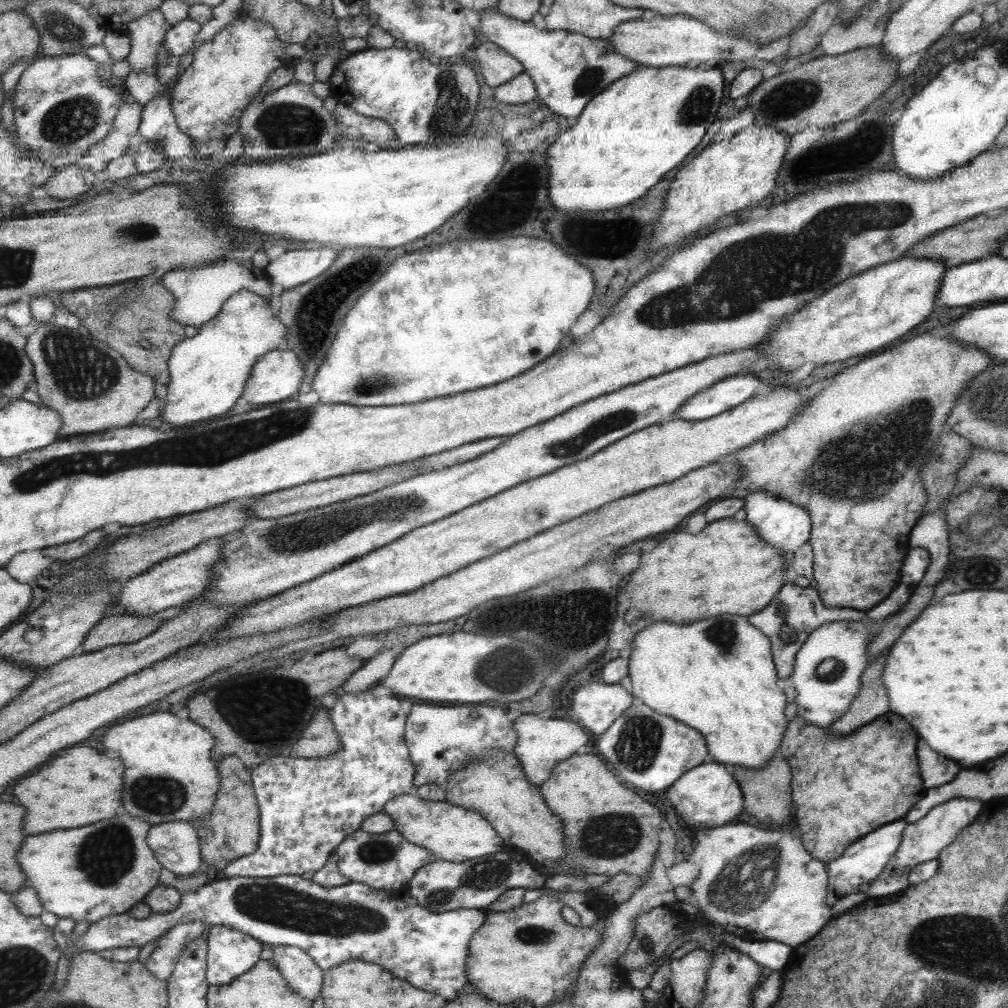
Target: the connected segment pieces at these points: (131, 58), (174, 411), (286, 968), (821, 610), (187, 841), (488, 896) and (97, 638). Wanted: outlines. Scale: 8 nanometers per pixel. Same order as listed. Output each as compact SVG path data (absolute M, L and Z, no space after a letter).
M155 8L139 19L125 23L129 37L130 53L127 57L133 72L154 74L155 55L170 27L160 11Z
M239 290L237 294L229 296L221 305L217 316L199 327L195 336L178 342L171 351L170 381L166 384L166 403L160 412L163 424L191 424L191 422L207 420L207 416L213 416L213 414L225 414L235 404L233 400L241 396L250 372L259 357L275 350L285 340L285 332L287 328L271 313L269 303L263 297L255 296L247 290Z
M274 946L272 951L275 966L286 979L290 989L313 1001L320 992L324 971L303 949L294 946Z
M785 583L770 604L758 613L751 614L748 621L771 639L771 654L775 654L775 668L779 670L779 678L787 680L793 672L796 652L804 645L813 630L827 622L857 622L863 616L866 616L864 611L827 608L821 602L817 591L810 586L798 587L794 583Z
M175 821L150 825L147 842L161 867L177 877L197 874L201 866L200 844L191 823Z
M498 852L463 862L436 859L431 864L422 866L405 887L419 906L439 914L455 909L480 910L495 903L507 889L541 889L545 880L545 875L534 872L525 861L515 862L509 854Z
M107 614L90 630L82 647L85 653L91 653L108 646L131 644L149 636L159 624L156 615Z

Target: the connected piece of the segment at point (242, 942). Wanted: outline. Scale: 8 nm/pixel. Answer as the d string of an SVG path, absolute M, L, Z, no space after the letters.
M212 926L206 942L206 981L213 986L229 984L259 961L258 939L231 927Z

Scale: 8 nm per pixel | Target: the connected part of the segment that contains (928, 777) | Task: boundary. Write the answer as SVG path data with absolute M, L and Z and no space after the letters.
M923 738L917 742L917 762L925 790L951 782L960 772L953 760L929 750Z

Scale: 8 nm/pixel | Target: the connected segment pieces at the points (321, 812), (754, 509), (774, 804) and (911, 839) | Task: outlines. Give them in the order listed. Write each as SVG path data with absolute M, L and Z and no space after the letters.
M366 691L355 692L353 694L337 692L336 701L334 706L330 708L329 713L339 738L339 751L337 751L337 753L325 758L297 758L291 756L289 753L282 753L275 757L267 758L267 760L261 762L261 764L252 770L251 778L255 791L255 799L259 804L259 830L262 833L262 837L259 839L258 848L255 849L254 853L236 858L223 869L226 878L271 878L285 875L302 875L308 871L315 872L320 870L322 866L326 864L330 854L334 852L335 848L343 842L344 838L354 833L356 830L359 830L362 822L365 821L367 817L375 813L381 813L384 804L388 800L391 800L393 797L397 796L397 794L408 794L409 790L411 790L417 770L414 764L410 762L409 748L406 746L405 737L403 736L403 724L406 724L406 722L405 714L403 714L403 710L399 708L399 700L391 698L390 695L371 698L371 694L367 694Z
M759 490L753 494L748 493L744 498L742 506L745 511L744 520L757 530L759 536L765 539L767 544L774 546L774 549L786 558L787 566L789 566L793 560L793 552L803 542L807 542L807 538L810 538L810 515L803 506L795 506L794 503L777 498L765 490Z
M779 751L763 769L733 767L731 770L731 776L734 776L739 786L742 787L745 812L753 816L755 820L761 820L767 824L789 824L791 822L791 807L794 806L793 791L790 789L791 774L790 764L783 759Z
M951 798L939 806L933 806L917 822L906 823L902 832L902 841L899 843L896 853L890 856L889 862L886 862L885 869L881 874L868 883L868 890L864 894L867 894L867 897L882 897L907 888L911 870L922 862L935 860L938 854L977 818L981 809L982 802L979 800Z

